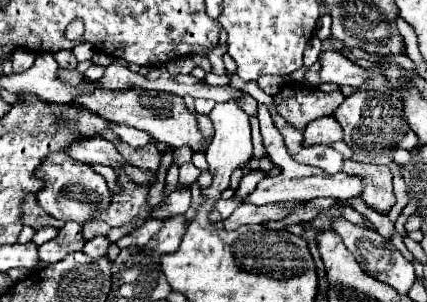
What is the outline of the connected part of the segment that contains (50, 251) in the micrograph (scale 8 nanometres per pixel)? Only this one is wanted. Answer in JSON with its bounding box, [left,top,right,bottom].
[39,222,85,264]

